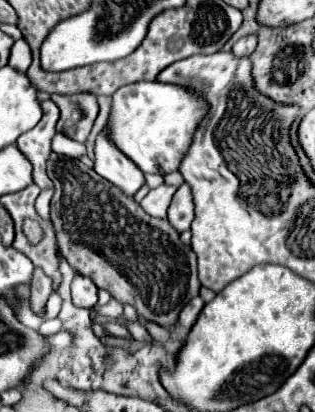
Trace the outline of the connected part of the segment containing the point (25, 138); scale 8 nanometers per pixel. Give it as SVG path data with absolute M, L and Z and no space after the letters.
M51 100L43 102L43 106L45 106L45 116L39 120L39 124L33 130L25 132L17 140L17 146L21 146L33 162L35 184L39 188L53 188L49 176L45 174L45 164L49 160L49 154L51 154L51 140L57 132L55 124L59 120L59 108Z

